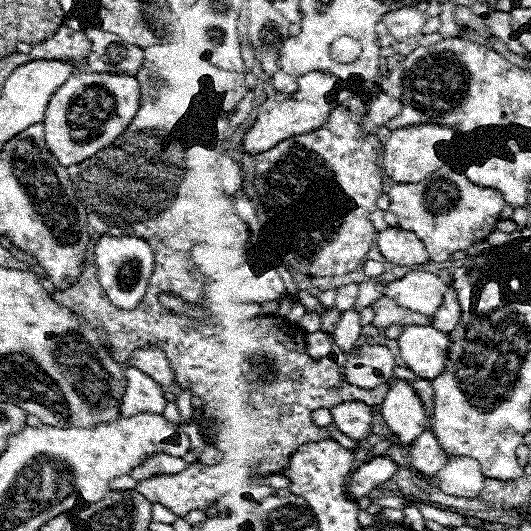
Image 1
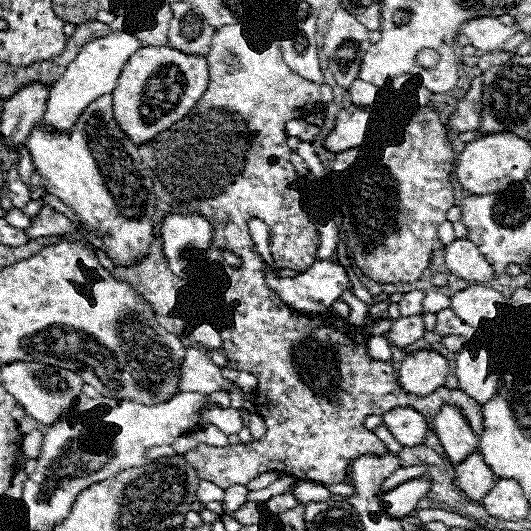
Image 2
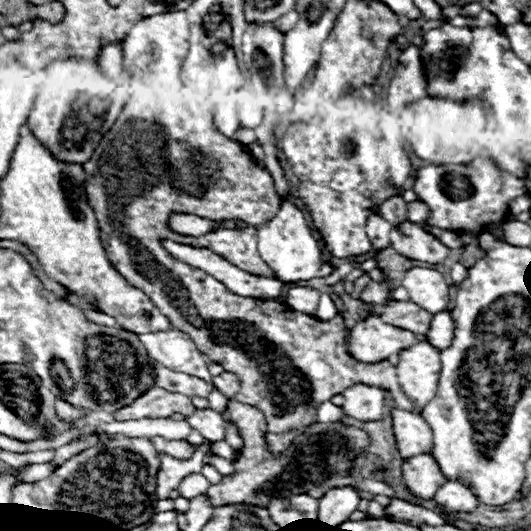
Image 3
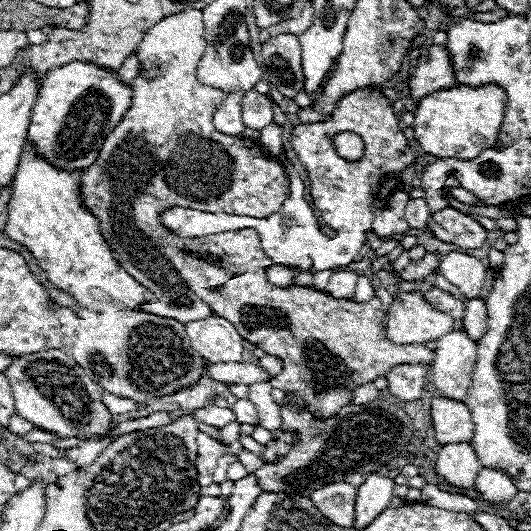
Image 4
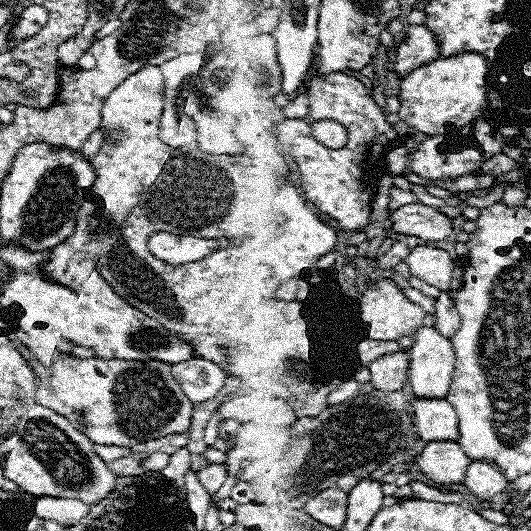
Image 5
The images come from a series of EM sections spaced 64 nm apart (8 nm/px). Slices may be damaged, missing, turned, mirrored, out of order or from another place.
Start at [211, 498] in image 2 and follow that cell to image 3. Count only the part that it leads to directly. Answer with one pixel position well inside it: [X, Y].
[173, 471]

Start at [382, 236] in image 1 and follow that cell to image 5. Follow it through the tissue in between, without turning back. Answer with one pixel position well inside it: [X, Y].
[417, 219]

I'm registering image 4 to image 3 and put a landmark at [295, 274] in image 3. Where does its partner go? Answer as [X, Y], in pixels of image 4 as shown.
[331, 259]

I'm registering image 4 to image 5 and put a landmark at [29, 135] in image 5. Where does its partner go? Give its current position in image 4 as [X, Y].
[65, 63]

